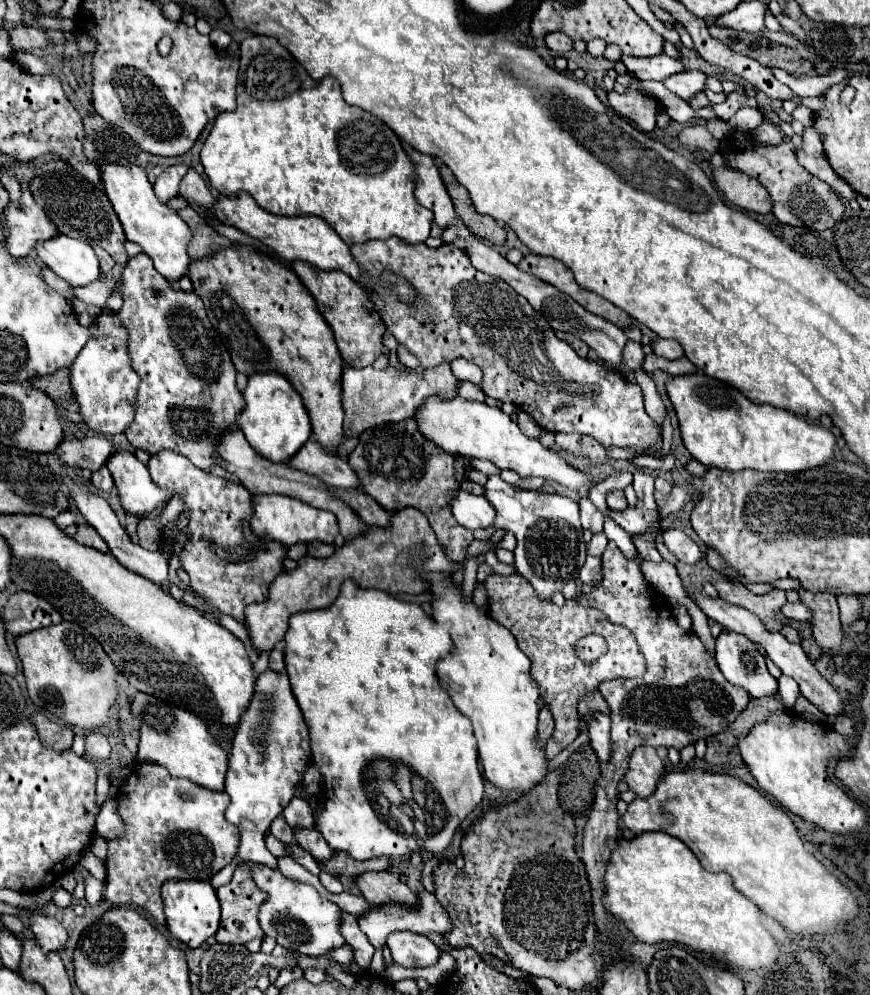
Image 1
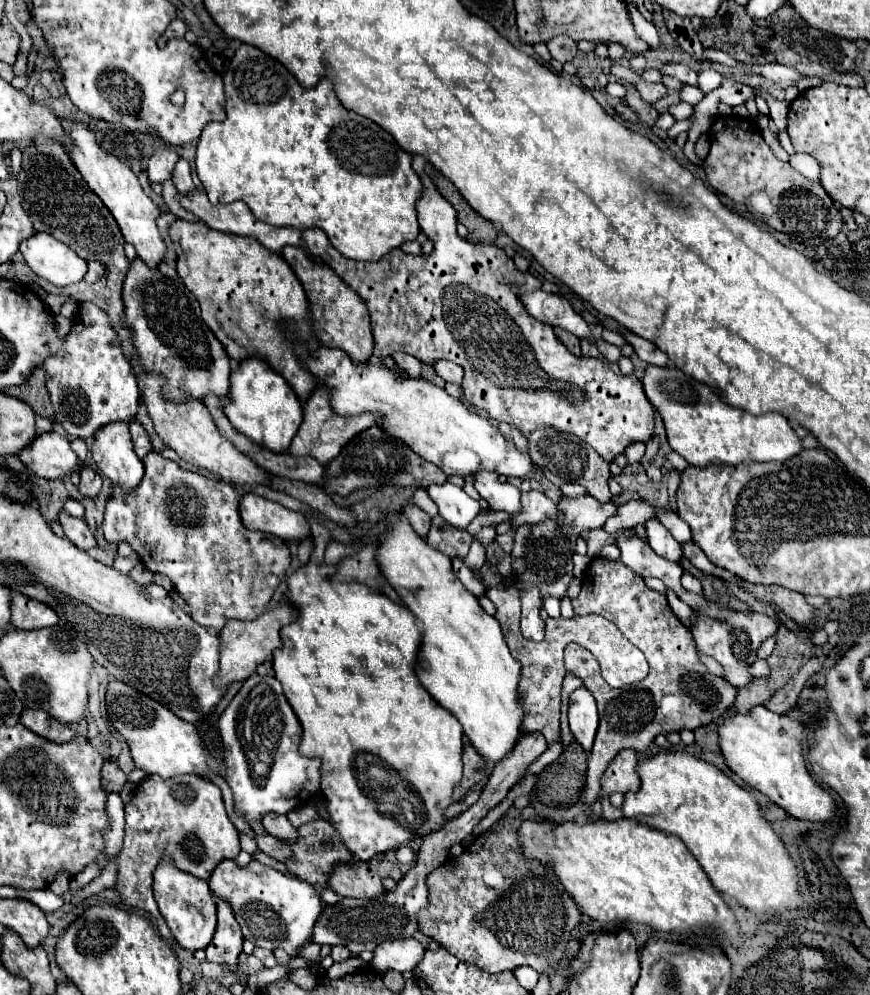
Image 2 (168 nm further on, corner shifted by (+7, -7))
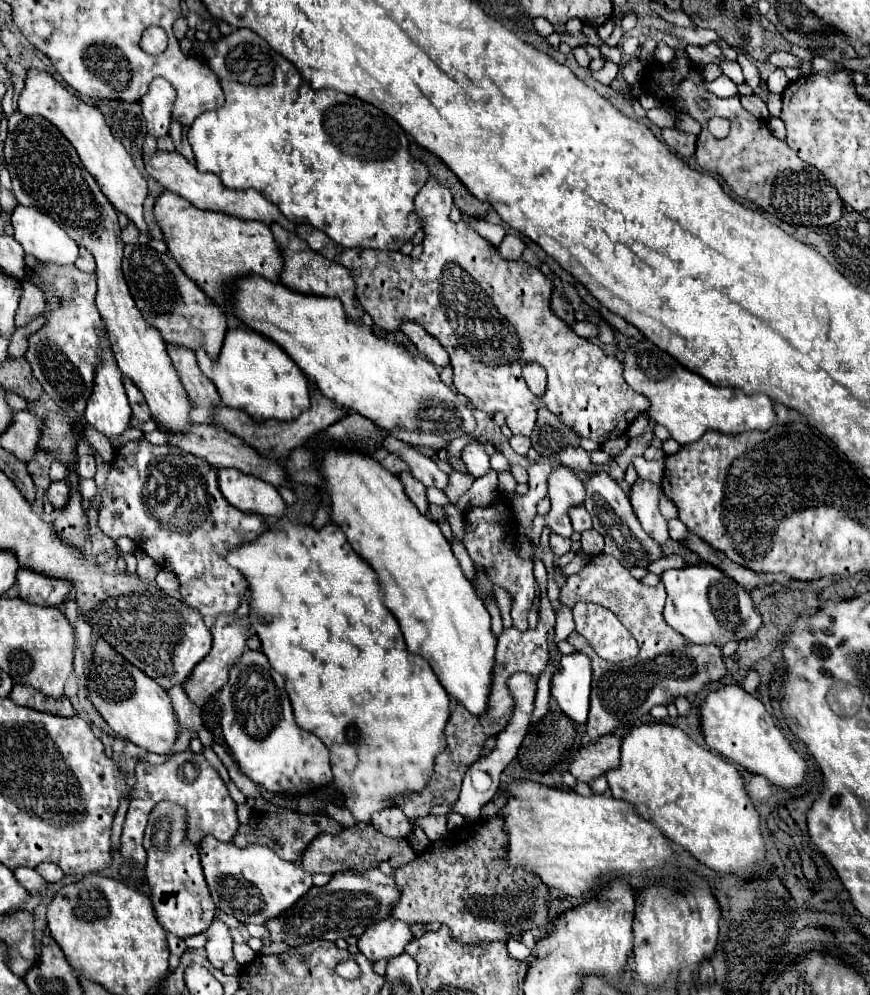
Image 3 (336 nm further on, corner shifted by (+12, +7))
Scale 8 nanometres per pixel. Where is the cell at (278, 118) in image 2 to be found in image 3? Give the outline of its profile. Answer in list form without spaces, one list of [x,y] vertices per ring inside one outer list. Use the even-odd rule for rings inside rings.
[[[234,29],[230,35],[218,39],[218,41],[208,41],[204,47],[204,57],[208,67],[218,75],[220,85],[224,89],[226,95],[226,103],[216,109],[216,111],[206,111],[202,113],[190,127],[188,131],[188,141],[192,145],[194,151],[194,159],[196,159],[196,169],[202,173],[214,173],[220,177],[222,185],[234,191],[244,191],[244,189],[256,189],[258,193],[262,193],[268,201],[272,201],[274,205],[278,205],[278,209],[294,223],[310,223],[316,229],[322,229],[332,241],[336,241],[342,247],[370,247],[370,249],[388,249],[388,251],[398,251],[406,241],[410,241],[414,237],[416,231],[422,229],[422,221],[414,211],[414,197],[418,193],[420,187],[424,187],[424,183],[430,179],[428,167],[418,161],[414,161],[414,157],[408,151],[408,137],[404,133],[404,129],[384,111],[376,109],[374,105],[334,91],[334,89],[312,89],[308,85],[308,81],[304,81],[298,73],[298,69],[284,59],[280,53],[276,53],[274,49],[270,49],[270,45],[258,37],[256,33],[252,33],[250,29]]]

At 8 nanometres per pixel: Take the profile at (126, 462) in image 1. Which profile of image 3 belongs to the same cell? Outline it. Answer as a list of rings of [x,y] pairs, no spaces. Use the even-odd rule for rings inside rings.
[[[104,325],[104,353],[100,353],[100,357],[104,357],[104,363],[100,361],[100,369],[96,369],[96,389],[92,389],[92,397],[88,399],[86,405],[86,421],[98,429],[100,433],[104,433],[108,439],[122,435],[128,429],[128,419],[132,415],[132,409],[128,405],[128,397],[122,385],[122,373],[116,365],[116,359],[112,357],[112,349],[110,349],[110,341],[106,335],[106,325]]]

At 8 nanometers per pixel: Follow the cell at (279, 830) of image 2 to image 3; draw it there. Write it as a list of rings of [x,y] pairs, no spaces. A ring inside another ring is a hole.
[[[214,741],[214,745],[212,745],[212,749],[214,749],[214,753],[220,757],[220,761],[224,763],[224,767],[228,769],[230,779],[238,785],[238,789],[240,789],[246,797],[252,797],[252,799],[260,797],[260,791],[258,791],[256,783],[252,783],[244,773],[240,773],[240,767],[238,767],[238,765],[236,765],[236,761],[228,755],[228,751],[226,751],[220,743],[216,743],[216,741]]]

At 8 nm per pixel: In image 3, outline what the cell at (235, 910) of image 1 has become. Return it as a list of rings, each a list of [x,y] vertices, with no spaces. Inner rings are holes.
[[[214,919],[214,923],[208,929],[208,935],[210,935],[208,943],[206,943],[208,961],[216,969],[222,969],[234,957],[234,953],[232,953],[232,937],[228,933],[228,927],[220,919]]]

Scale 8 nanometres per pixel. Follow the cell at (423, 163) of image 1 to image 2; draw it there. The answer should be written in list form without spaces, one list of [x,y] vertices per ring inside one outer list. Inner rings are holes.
[[[421,175],[421,183],[423,183],[423,195],[421,199],[417,201],[417,213],[419,213],[419,227],[421,231],[435,243],[435,249],[431,255],[409,255],[409,253],[403,253],[401,249],[393,249],[389,251],[385,257],[381,257],[379,261],[355,261],[355,259],[349,259],[349,257],[343,257],[327,239],[327,235],[321,231],[321,229],[305,229],[303,231],[303,239],[305,239],[305,247],[313,253],[313,255],[321,255],[321,259],[325,259],[325,263],[329,267],[333,267],[333,271],[349,285],[353,287],[353,291],[357,291],[357,295],[361,295],[361,299],[365,301],[367,309],[369,309],[369,315],[371,315],[371,329],[373,329],[373,337],[375,337],[375,355],[377,357],[389,357],[393,351],[403,351],[403,353],[409,353],[413,357],[417,357],[421,363],[437,363],[439,359],[447,359],[447,361],[453,361],[453,363],[459,363],[463,369],[465,369],[465,377],[463,377],[463,393],[465,393],[465,399],[469,403],[473,403],[475,407],[481,407],[489,413],[491,419],[495,421],[507,421],[509,425],[513,423],[523,435],[529,435],[531,431],[539,429],[539,427],[553,427],[557,431],[565,431],[565,433],[573,433],[577,435],[579,439],[583,439],[585,443],[589,443],[605,461],[611,461],[615,459],[619,453],[625,451],[625,447],[629,447],[631,443],[647,443],[651,437],[653,437],[653,405],[649,403],[649,399],[645,397],[643,393],[643,385],[641,381],[635,377],[635,375],[617,375],[613,373],[605,363],[601,363],[599,359],[593,359],[593,357],[575,357],[571,355],[565,345],[555,337],[553,333],[553,327],[545,325],[545,323],[539,323],[537,319],[533,319],[523,303],[517,299],[517,293],[509,287],[509,283],[519,283],[523,291],[535,291],[535,289],[541,289],[541,281],[537,277],[533,277],[531,273],[521,273],[517,271],[517,267],[513,265],[513,259],[509,259],[505,255],[503,249],[495,247],[493,243],[469,243],[465,239],[459,239],[457,231],[455,231],[455,209],[447,203],[447,199],[441,197],[441,193],[435,189],[433,181],[427,177],[427,175]]]

